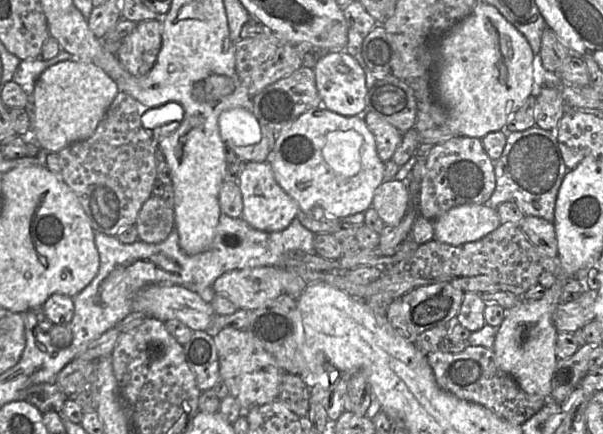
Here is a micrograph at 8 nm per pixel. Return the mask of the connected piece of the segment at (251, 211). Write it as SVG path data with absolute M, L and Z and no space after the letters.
M248 162L239 174L239 187L243 200L242 218L251 227L264 232L277 232L287 228L300 211L297 202L277 183L269 162Z

